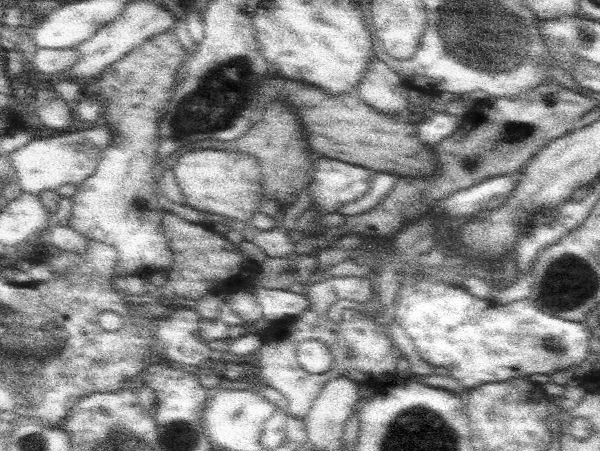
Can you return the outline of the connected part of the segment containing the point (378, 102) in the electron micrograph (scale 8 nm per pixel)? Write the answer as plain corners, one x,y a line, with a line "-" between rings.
375,55
357,91
359,100
387,115
406,114
408,94
412,92
403,84
400,76

